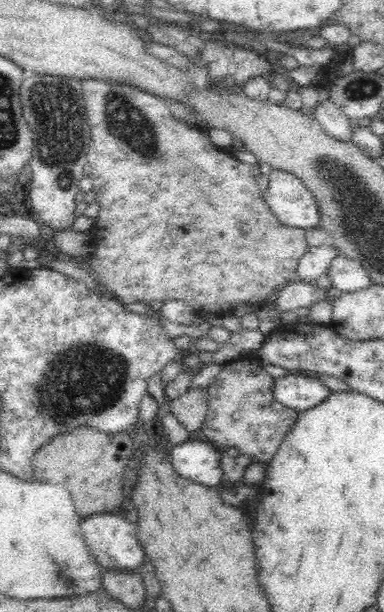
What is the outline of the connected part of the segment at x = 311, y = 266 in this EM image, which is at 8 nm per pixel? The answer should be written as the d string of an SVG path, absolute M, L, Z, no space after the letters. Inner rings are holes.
M332 242L317 247L309 247L304 256L298 261L296 270L300 281L314 283L326 270L330 262L340 254Z

